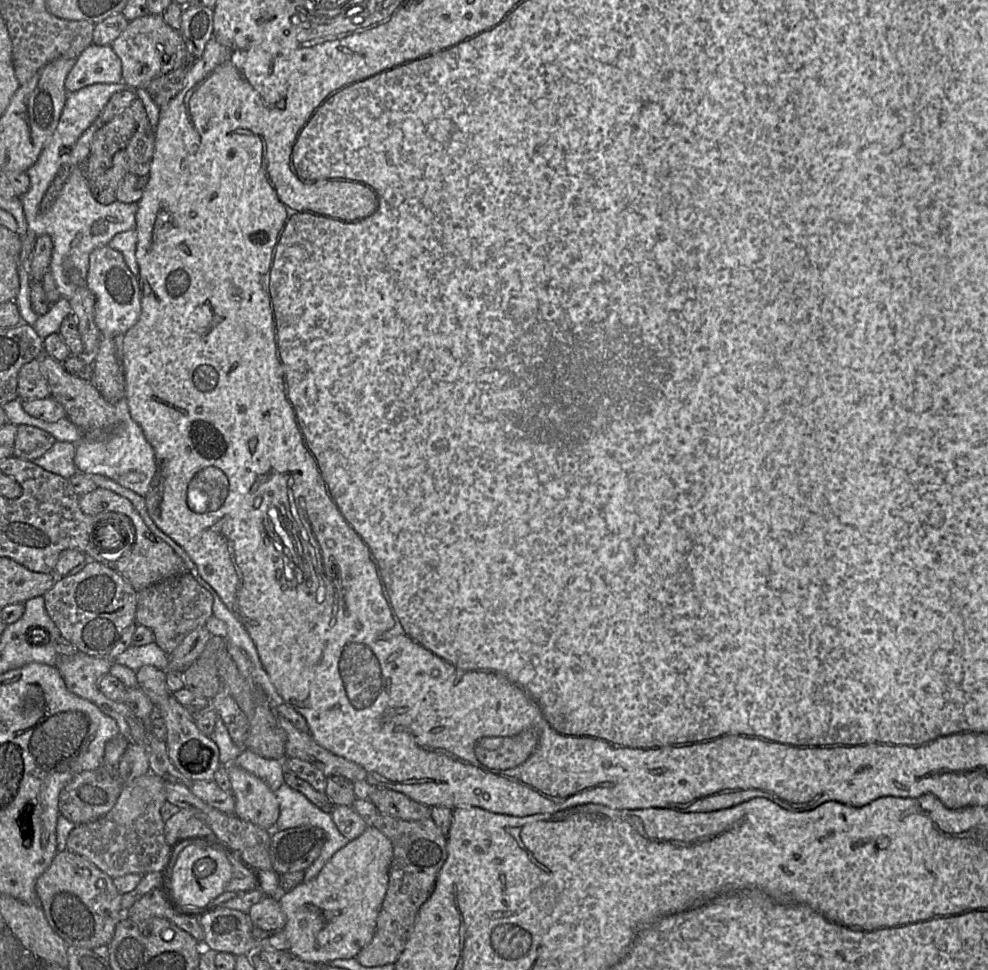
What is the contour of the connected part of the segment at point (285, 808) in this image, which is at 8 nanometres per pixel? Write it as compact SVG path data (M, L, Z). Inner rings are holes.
M282 784L275 795L279 802L279 816L274 830L285 830L301 825L317 826L326 832L326 842L319 857L304 872L304 882L313 880L332 856L349 840L337 829L330 813L325 813L303 794Z

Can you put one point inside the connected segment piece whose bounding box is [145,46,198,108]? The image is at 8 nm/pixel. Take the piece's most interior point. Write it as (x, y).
(162, 89)

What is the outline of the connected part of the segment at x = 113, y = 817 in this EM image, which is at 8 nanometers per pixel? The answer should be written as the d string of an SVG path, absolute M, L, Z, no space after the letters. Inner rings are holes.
M148 772L125 784L115 806L103 817L76 826L69 834L67 850L89 859L111 878L126 874L162 872L172 858L164 834L160 810L166 802L165 780Z

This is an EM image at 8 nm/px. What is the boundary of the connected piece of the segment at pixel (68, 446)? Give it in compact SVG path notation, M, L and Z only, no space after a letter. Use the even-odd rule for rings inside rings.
M56 440L44 455L33 460L33 462L46 471L69 479L77 472L74 464L75 445L71 442Z

